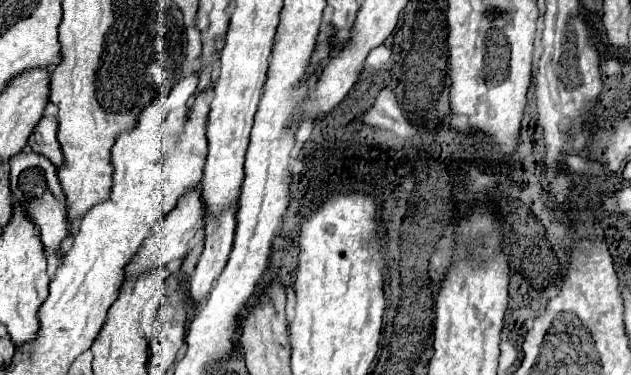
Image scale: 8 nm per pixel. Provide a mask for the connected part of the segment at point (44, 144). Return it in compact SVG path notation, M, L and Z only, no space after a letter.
M53 116L41 118L41 122L33 128L33 132L29 136L29 146L33 148L33 152L43 154L55 166L59 166L63 162L63 152L59 148L59 140L57 140L57 118L53 118Z

